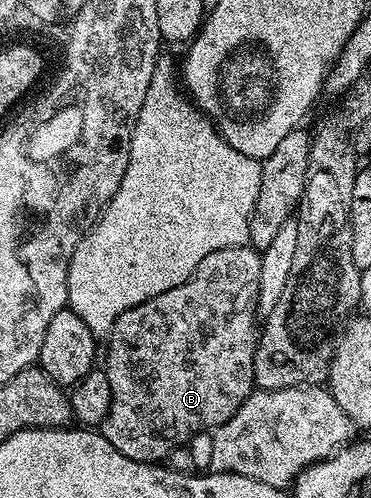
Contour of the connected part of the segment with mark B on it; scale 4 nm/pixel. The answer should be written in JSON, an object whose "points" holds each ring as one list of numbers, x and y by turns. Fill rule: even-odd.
{"points":[[232,246,231,248,219,248,219,252,211,252,199,260,195,272,183,284,175,288,167,288,159,296,139,304,135,308,127,308,115,320,115,324,109,329,107,341,103,346,104,372,107,374,108,383,111,384,111,404,106,418,99,426,99,433,123,456,140,462,160,463,161,458,168,456,172,450,183,447,190,441,193,435,200,433,203,428,216,428,222,426,228,418,235,416,235,412,247,400,247,396,253,393,255,383,253,380,253,357,257,351,259,337,259,315,257,301,259,300,259,268,261,267,261,255,252,246]]}

